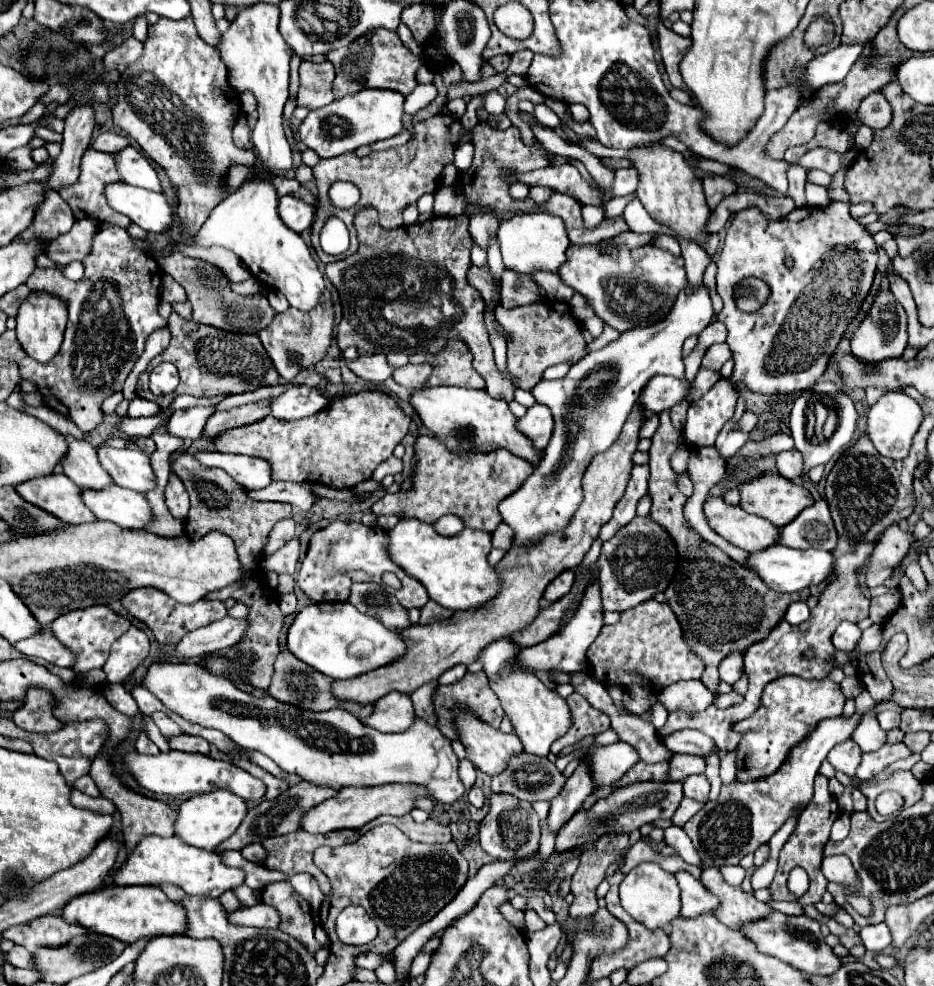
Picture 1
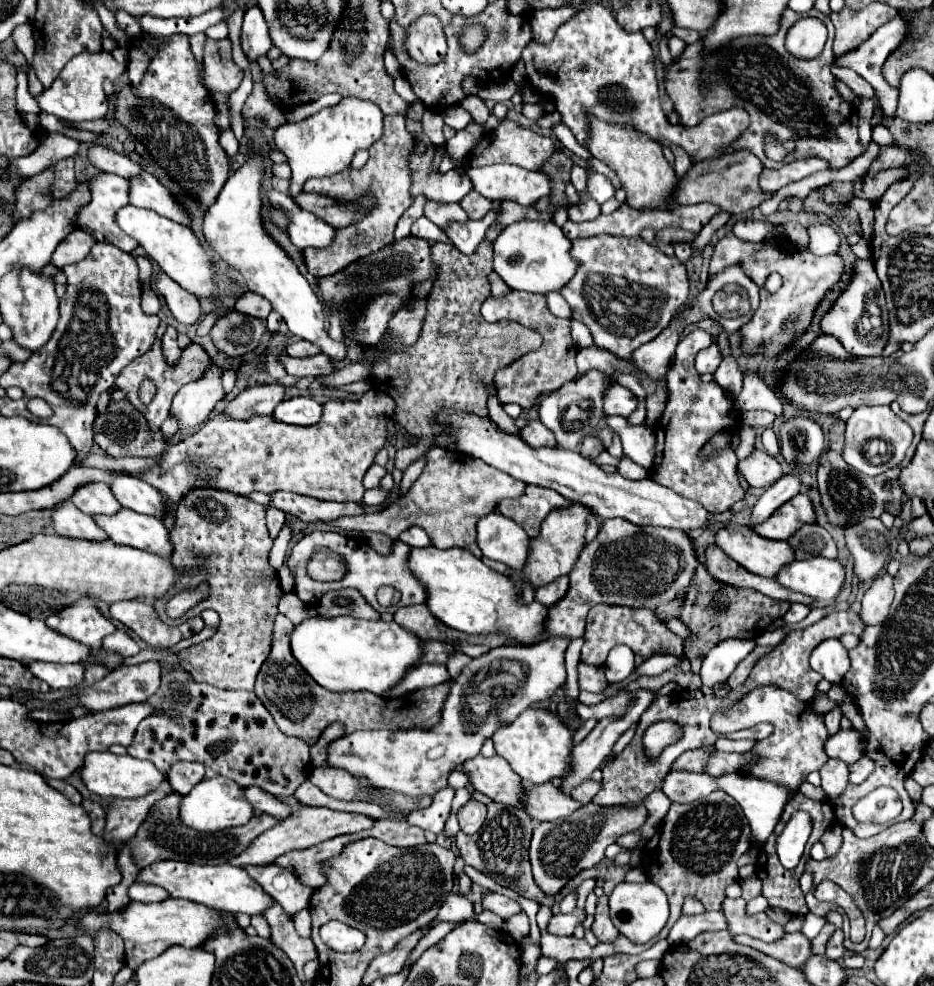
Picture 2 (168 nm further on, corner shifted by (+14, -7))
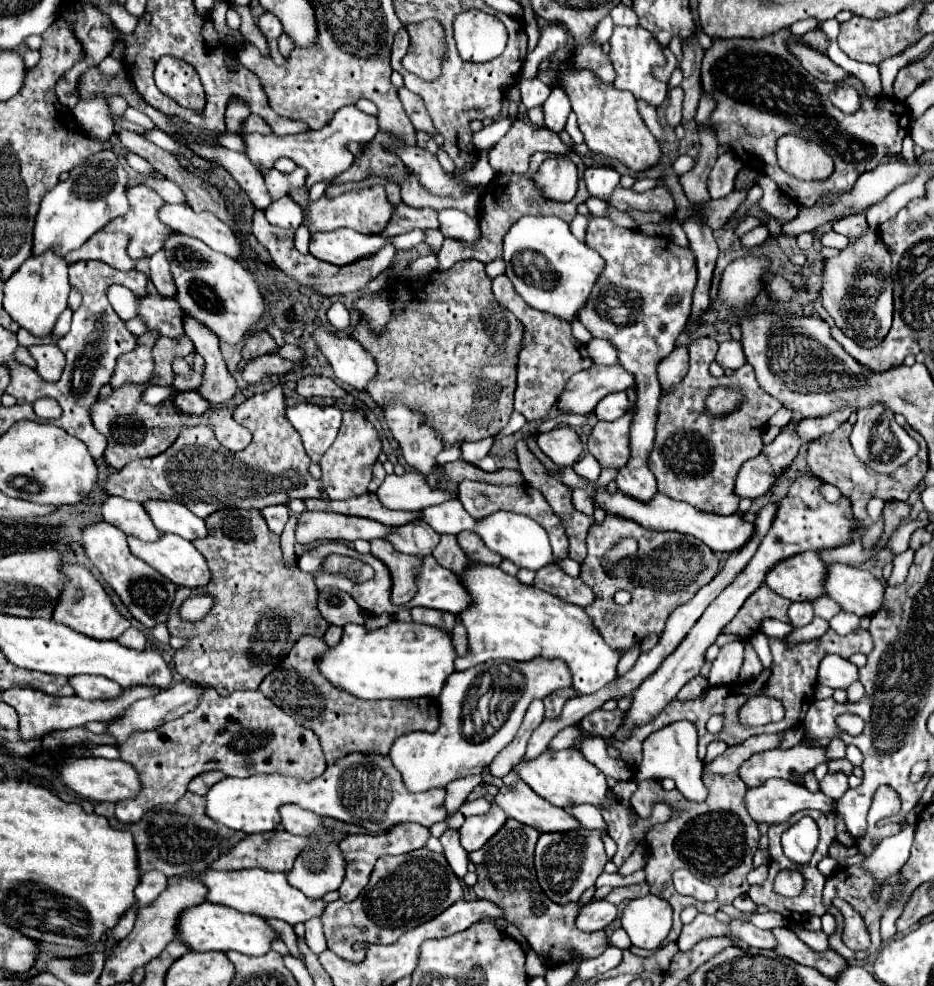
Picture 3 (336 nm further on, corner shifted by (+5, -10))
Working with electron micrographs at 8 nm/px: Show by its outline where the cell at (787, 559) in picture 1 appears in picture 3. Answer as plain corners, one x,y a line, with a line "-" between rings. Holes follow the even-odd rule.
833,564
827,572
827,594
851,614
859,618
875,616
879,612
891,612
885,608
885,586
867,570

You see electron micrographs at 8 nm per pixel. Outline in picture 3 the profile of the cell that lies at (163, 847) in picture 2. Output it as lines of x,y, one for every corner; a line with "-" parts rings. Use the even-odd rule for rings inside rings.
187,792
179,802
175,804
159,804
153,810
149,810
139,822
135,824
121,824
115,814
115,804
95,804
93,812
103,814
113,828
129,830
135,838
135,846
139,852
139,868
141,872
149,870
161,870
167,876
179,876
185,872
199,872
205,870
211,860
217,860
219,854
227,852
227,848
233,848
235,842
243,840
243,832
235,832
225,828
219,822
213,822
205,814
205,798
197,796
193,792

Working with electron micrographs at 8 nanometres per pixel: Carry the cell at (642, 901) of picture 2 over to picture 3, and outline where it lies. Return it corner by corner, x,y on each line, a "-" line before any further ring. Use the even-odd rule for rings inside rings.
647,894
645,898
627,902
621,914
623,930
629,934
633,946
655,950
671,930
671,912
673,910
667,902
659,896

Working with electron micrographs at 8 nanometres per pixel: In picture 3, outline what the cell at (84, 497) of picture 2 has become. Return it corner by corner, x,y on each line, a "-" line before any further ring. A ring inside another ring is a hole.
111,496
101,506
101,512
103,512
103,520
107,524
123,530
127,536
135,536
135,538
147,540
147,542
155,542
161,538
161,532
151,522
143,504
135,504
131,500

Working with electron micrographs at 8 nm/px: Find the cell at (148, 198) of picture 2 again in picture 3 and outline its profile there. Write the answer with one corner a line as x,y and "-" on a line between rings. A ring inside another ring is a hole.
165,204
161,208
161,218
173,230
195,236
209,248
223,252
233,260
243,258
243,248
231,228
227,228
227,224
223,224
217,216
211,216
211,212
195,214
189,204

